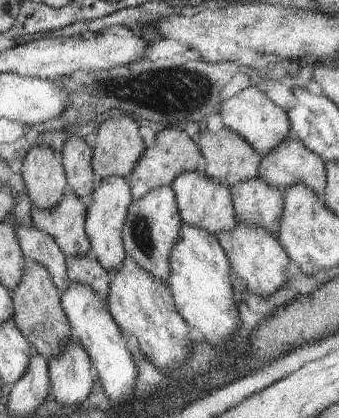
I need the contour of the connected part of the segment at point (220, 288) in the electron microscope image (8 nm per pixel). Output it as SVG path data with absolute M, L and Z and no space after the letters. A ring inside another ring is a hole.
M182 222L181 238L171 250L169 268L171 272L167 288L177 312L191 327L199 328L209 344L223 351L231 342L233 332L239 332L241 316L233 300L232 266L216 236Z

